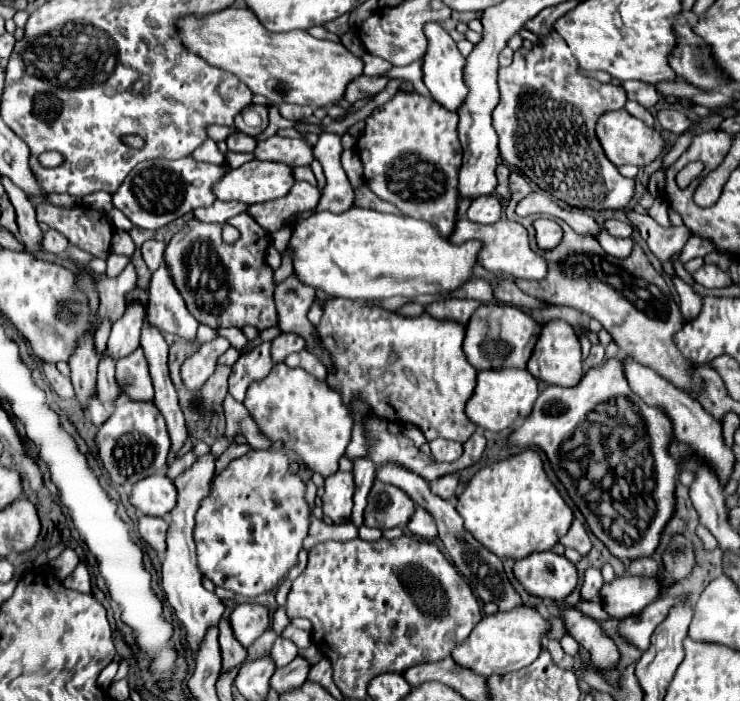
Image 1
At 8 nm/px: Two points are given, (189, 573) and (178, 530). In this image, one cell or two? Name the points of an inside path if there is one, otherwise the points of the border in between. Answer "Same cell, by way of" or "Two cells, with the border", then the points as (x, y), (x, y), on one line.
Same cell, by way of (185, 552)

